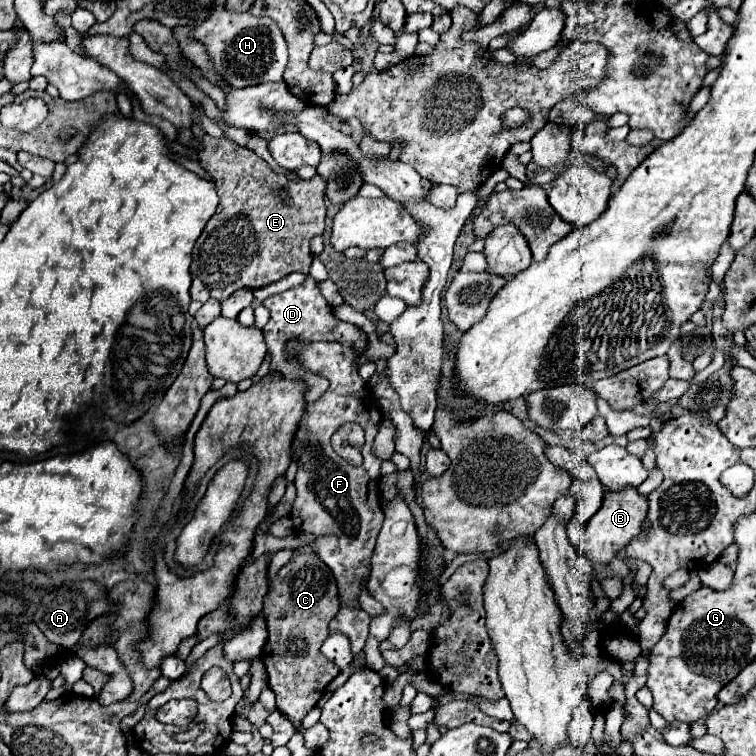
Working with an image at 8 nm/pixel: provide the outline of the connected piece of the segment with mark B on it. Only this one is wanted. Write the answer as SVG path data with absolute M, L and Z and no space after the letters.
M635 488L623 490L619 494L607 492L603 506L585 526L583 540L579 544L579 556L589 562L603 562L603 564L611 562L611 558L615 558L635 536L639 536L641 522L645 516L647 516L647 498L639 496Z

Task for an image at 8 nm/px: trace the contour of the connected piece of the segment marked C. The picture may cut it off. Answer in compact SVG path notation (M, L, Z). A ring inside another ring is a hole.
M313 552L293 556L271 580L271 590L267 592L265 604L263 604L269 638L267 638L267 644L263 646L261 656L263 656L265 670L267 670L269 688L275 692L277 710L281 710L285 716L289 716L293 726L297 726L309 714L309 710L323 696L327 684L339 674L339 668L335 668L335 664L331 664L319 650L321 644L329 636L329 622L331 622L331 618L335 618L337 612L339 612L339 598L337 598L335 576L327 568L327 564L323 564L317 558L317 554L313 554Z

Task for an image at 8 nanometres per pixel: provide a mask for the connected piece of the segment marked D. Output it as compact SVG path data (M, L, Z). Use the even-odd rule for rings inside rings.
M307 276L303 284L299 286L293 286L281 294L275 294L267 300L263 300L263 306L269 308L271 312L271 320L265 324L263 328L263 334L265 334L265 340L267 340L267 346L269 346L269 354L271 354L271 368L269 372L273 374L281 374L283 378L293 378L293 380L303 380L307 384L307 390L305 390L305 402L313 402L317 400L329 386L329 380L327 378L321 378L317 374L311 374L307 370L301 368L299 362L287 362L285 360L285 342L289 338L299 338L303 342L311 342L311 340L327 340L327 342L339 342L343 346L349 346L353 348L359 356L365 354L367 350L367 334L363 330L359 330L357 326L353 324L347 324L347 322L341 322L333 316L333 308L329 306L329 302L321 296L319 292L319 286L317 282Z

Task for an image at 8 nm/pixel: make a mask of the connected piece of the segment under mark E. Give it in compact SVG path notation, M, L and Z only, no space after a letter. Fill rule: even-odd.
M197 124L191 128L195 140L199 142L199 148L193 148L197 152L201 168L215 180L217 194L221 198L217 214L207 222L203 234L199 236L195 248L193 248L193 264L191 264L191 300L207 302L209 298L215 298L219 302L227 300L233 292L239 288L261 288L267 284L273 284L281 280L283 276L291 272L309 272L309 266L313 262L313 256L309 252L309 242L313 236L323 234L325 230L325 182L321 176L315 176L311 180L289 180L283 174L277 174L269 168L265 160L261 160L255 152L237 146L229 138L213 138L205 134ZM283 188L287 200L279 196L279 190Z

